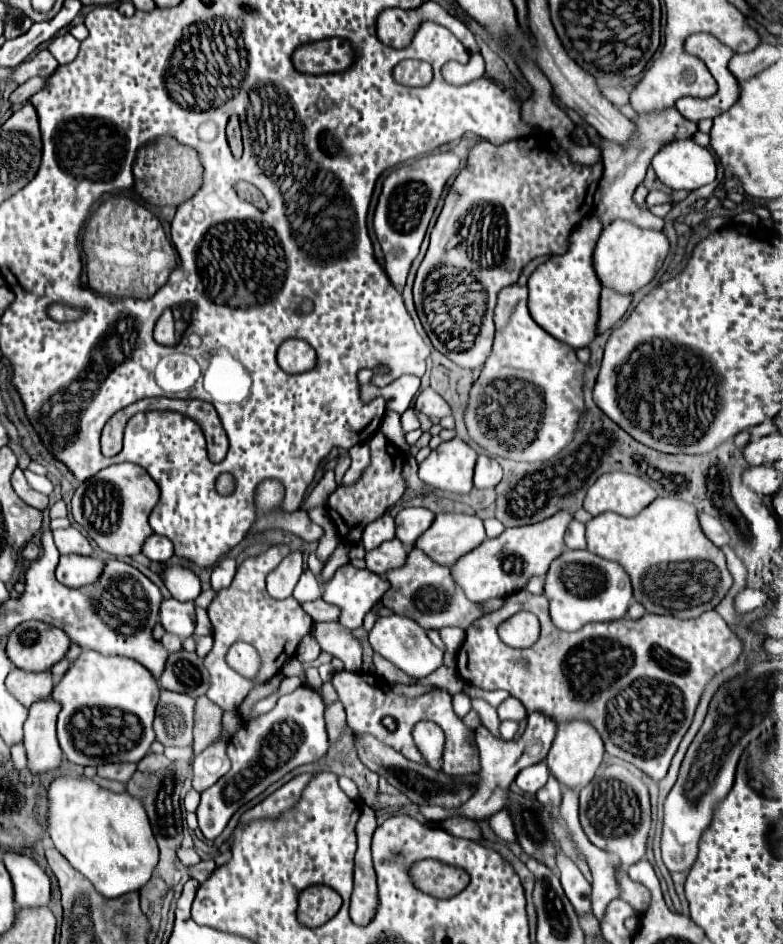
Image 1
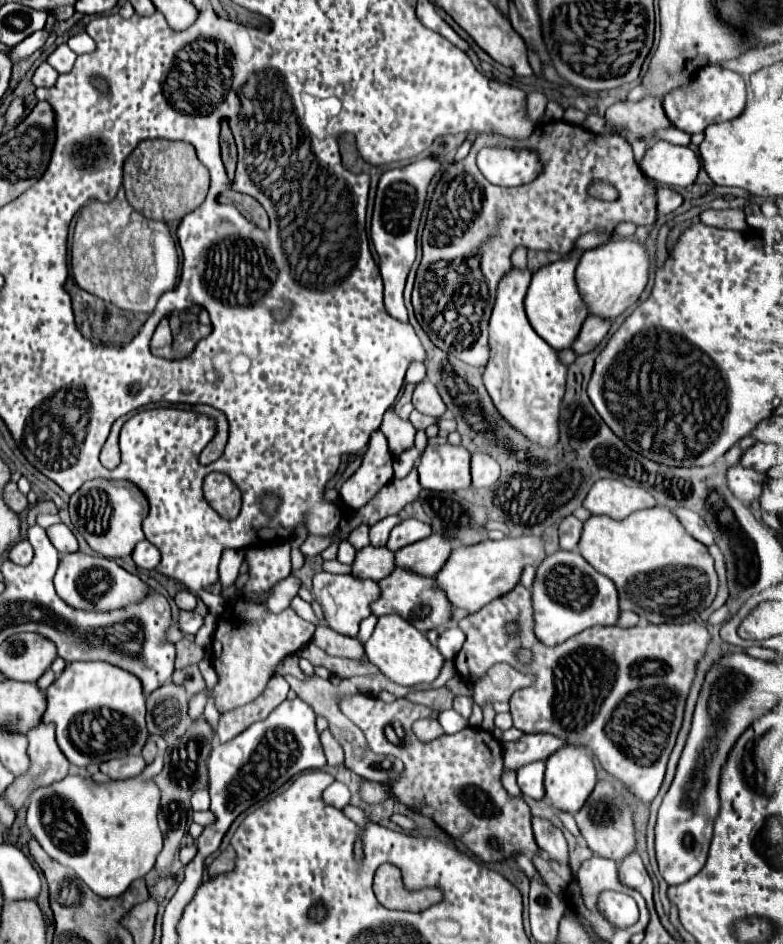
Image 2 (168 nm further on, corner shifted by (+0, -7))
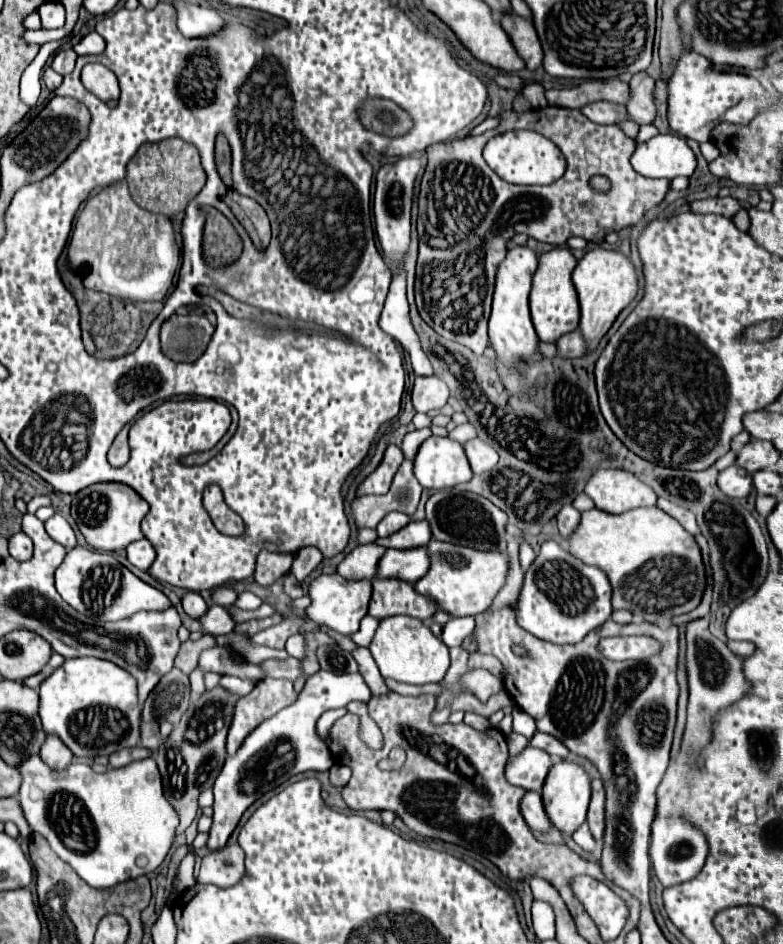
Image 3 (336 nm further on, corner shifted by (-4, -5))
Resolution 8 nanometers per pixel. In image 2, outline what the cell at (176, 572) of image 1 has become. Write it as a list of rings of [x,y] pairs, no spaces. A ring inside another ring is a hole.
[[[181,590],[181,592],[177,592],[177,596],[175,596],[175,604],[177,604],[181,610],[195,610],[197,598],[195,598],[195,594],[191,594],[189,590]]]

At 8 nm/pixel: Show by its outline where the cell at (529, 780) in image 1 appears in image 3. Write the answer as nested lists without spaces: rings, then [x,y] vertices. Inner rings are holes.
[[[527,746],[517,758],[507,764],[505,778],[509,780],[509,784],[521,786],[523,790],[541,792],[551,764],[553,760],[547,752]]]

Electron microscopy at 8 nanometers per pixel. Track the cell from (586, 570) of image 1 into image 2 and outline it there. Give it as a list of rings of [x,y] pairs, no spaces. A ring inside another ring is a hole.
[[[557,550],[537,566],[535,582],[531,586],[533,602],[533,632],[535,638],[545,646],[557,646],[571,636],[601,624],[613,626],[619,618],[619,598],[615,584],[597,572],[579,552]]]

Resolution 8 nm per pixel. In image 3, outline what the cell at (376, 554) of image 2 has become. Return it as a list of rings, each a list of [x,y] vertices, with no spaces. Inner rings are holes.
[[[371,542],[365,546],[353,548],[337,566],[337,572],[347,580],[373,580],[377,576],[377,566],[381,556],[385,554],[385,548]]]

